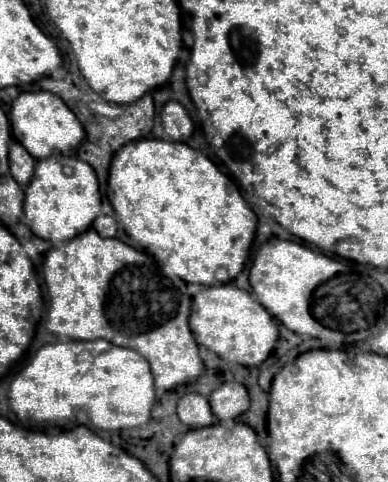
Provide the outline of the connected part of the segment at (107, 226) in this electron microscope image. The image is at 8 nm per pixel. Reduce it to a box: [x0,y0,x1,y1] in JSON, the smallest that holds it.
[93,214,117,238]

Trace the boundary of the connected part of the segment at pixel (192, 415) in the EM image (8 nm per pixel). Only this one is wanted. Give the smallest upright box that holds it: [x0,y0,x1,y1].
[177,392,215,426]

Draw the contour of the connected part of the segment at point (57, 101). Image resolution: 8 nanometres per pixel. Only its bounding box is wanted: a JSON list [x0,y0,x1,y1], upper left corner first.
[9,90,85,158]

